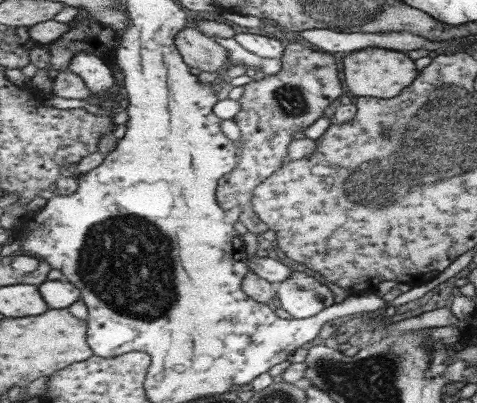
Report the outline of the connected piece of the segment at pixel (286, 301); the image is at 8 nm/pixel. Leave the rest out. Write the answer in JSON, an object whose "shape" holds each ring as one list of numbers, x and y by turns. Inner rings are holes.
{"shape":[[294,270,292,276,280,283,278,295,281,306,294,319,316,316,336,304,336,292,318,278,300,270]]}

